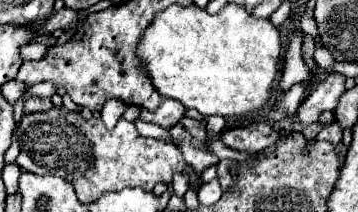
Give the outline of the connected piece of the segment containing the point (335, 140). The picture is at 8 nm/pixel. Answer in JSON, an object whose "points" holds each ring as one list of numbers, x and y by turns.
{"points":[[336,120,331,124,326,125,316,136,316,138,308,141,306,148,304,149,305,152,308,151,310,146,315,144,317,141,329,141,334,145,337,145,342,140,342,130]]}

